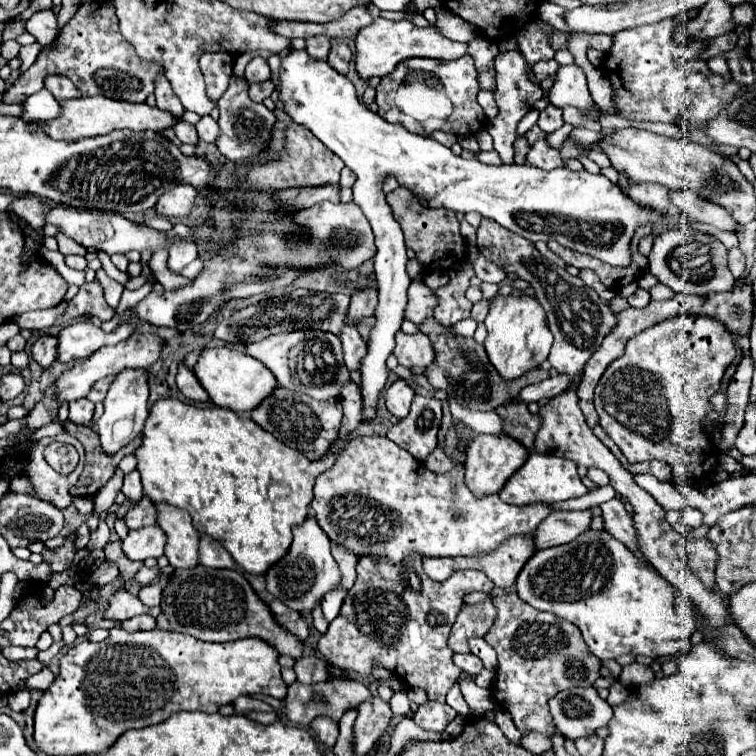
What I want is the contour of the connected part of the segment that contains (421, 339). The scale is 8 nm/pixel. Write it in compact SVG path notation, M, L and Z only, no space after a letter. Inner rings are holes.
M398 331L394 355L398 357L398 363L408 369L414 369L414 367L426 369L434 363L434 349L432 349L430 339L424 333L406 335Z

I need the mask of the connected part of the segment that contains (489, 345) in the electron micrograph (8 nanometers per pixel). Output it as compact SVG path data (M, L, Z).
M496 295L488 301L488 317L486 317L486 353L492 365L504 379L516 379L522 373L536 369L550 353L552 347L552 333L546 323L546 311L542 309L540 301L532 295Z

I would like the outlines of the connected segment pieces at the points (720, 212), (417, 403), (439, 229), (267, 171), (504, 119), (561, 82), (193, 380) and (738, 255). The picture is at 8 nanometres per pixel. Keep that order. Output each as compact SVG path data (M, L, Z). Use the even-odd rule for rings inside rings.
M676 191L672 195L672 203L684 215L688 215L694 223L704 223L704 225L712 225L716 229L730 229L730 231L738 229L738 223L734 221L734 217L726 209L722 209L720 205L702 201L692 191Z
M416 395L406 419L400 419L388 431L388 439L406 449L410 455L426 461L438 445L438 431L442 421L442 405L438 399Z
M398 187L396 191L388 193L386 201L392 207L394 219L400 223L400 227L404 231L406 245L410 249L414 249L414 253L418 255L418 259L426 267L426 271L438 271L438 269L446 271L466 259L466 245L460 235L460 227L458 227L458 219L456 219L454 211L424 207L418 201L418 197L414 193L410 193L406 187Z
M292 123L286 131L286 151L278 161L270 161L266 165L252 165L246 171L246 189L252 189L252 185L256 185L258 189L286 189L286 187L306 187L306 185L324 185L324 183L338 183L340 179L340 171L344 167L342 159L338 155L334 155L326 145L322 145L322 141L318 141L314 137L314 133L310 133L310 129L306 129L304 125L296 125Z
M504 51L504 53L498 53L494 57L494 71L496 71L496 103L498 103L498 109L500 113L488 121L486 129L488 133L492 135L494 139L494 149L500 153L502 157L502 163L514 163L514 141L518 139L518 133L516 133L516 127L520 123L520 119L530 111L534 109L534 103L544 95L542 87L538 83L534 83L530 79L530 69L528 69L528 63L524 59L524 55L520 51Z
M576 63L560 65L556 73L556 81L548 91L548 99L552 105L558 105L558 107L566 107L566 105L574 105L578 109L594 107L588 91L586 73Z
M182 359L180 365L178 365L176 385L178 385L178 389L180 389L186 397L190 397L190 399L194 399L194 401L208 401L206 389L200 385L198 377L194 375L194 369L188 367L188 365L184 363L184 359Z
M738 247L728 251L728 267L736 279L740 279L744 275L744 255Z

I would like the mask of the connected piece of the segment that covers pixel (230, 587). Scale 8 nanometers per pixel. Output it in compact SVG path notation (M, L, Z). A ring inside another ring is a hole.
M196 565L194 569L176 571L162 591L162 613L158 615L158 627L164 631L188 633L200 641L226 643L244 637L260 637L274 645L280 655L300 659L304 653L304 641L284 629L270 607L256 595L250 583L240 571L212 569Z

